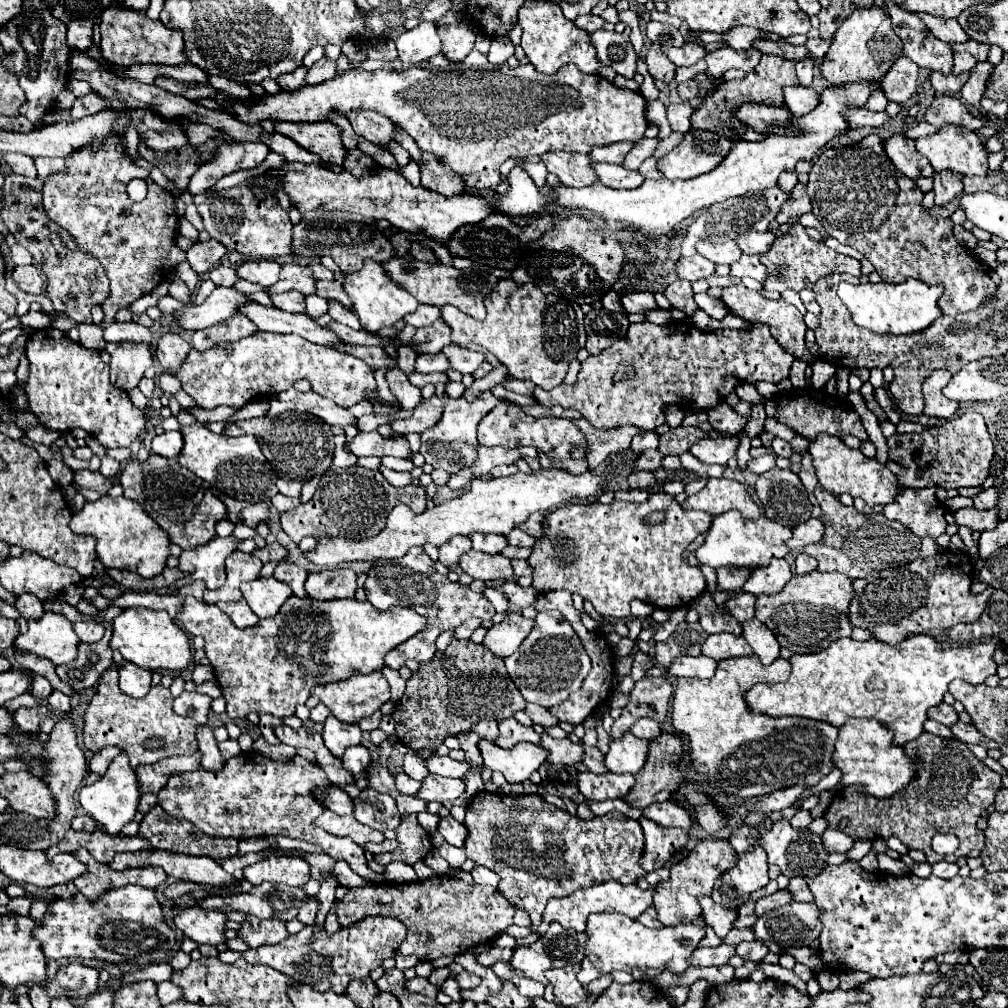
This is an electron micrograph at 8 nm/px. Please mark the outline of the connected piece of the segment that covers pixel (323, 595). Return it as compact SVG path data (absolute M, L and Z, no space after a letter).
M334 568L318 574L308 574L304 588L306 588L306 594L314 600L354 598L356 572L350 568Z

